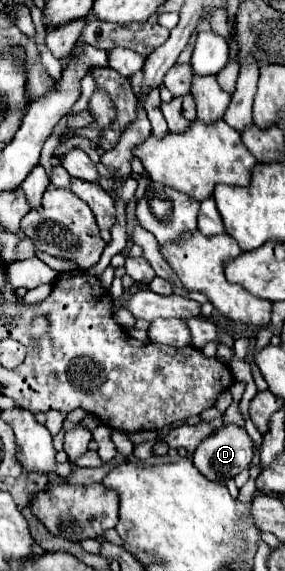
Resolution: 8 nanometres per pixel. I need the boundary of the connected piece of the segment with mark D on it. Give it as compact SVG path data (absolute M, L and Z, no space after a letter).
M226 425L210 437L202 439L194 451L192 461L206 479L222 485L246 469L252 457L252 439L248 437L246 429Z

